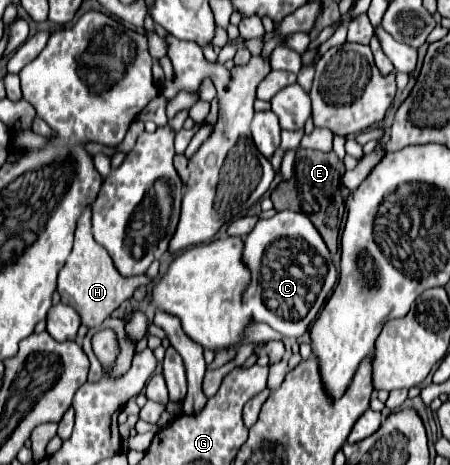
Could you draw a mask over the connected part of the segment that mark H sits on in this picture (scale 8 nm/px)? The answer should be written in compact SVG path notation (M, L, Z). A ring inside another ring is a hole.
M88 205L80 219L78 219L78 227L76 227L76 241L74 241L74 249L66 261L66 265L62 267L60 275L58 275L58 293L62 297L62 303L76 309L82 317L82 323L88 327L98 327L102 325L102 321L126 299L132 297L132 293L138 289L138 285L148 285L150 277L122 277L108 251L98 245L92 237L92 207Z

